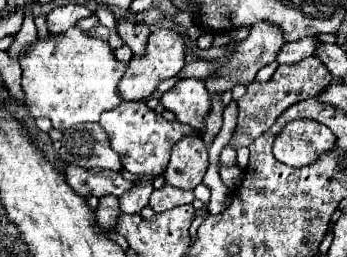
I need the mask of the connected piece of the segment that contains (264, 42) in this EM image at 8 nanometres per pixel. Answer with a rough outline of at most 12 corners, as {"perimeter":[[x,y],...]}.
{"perimeter":[[256,22],[224,70],[206,82],[208,92],[250,84],[276,60],[284,32]]}

